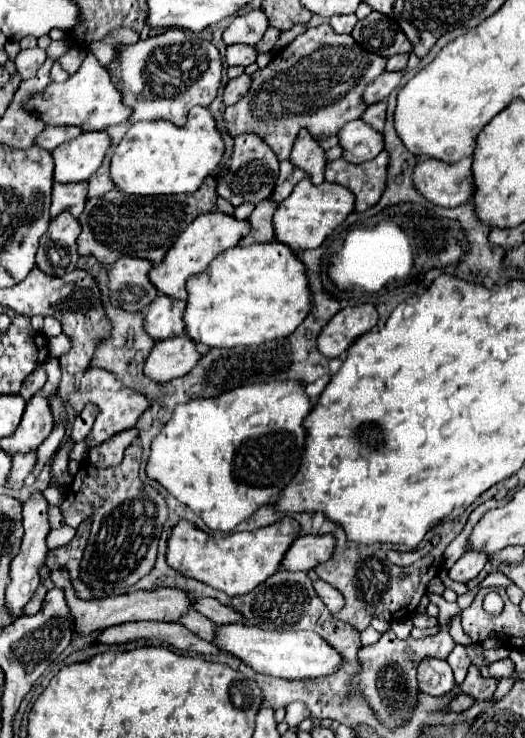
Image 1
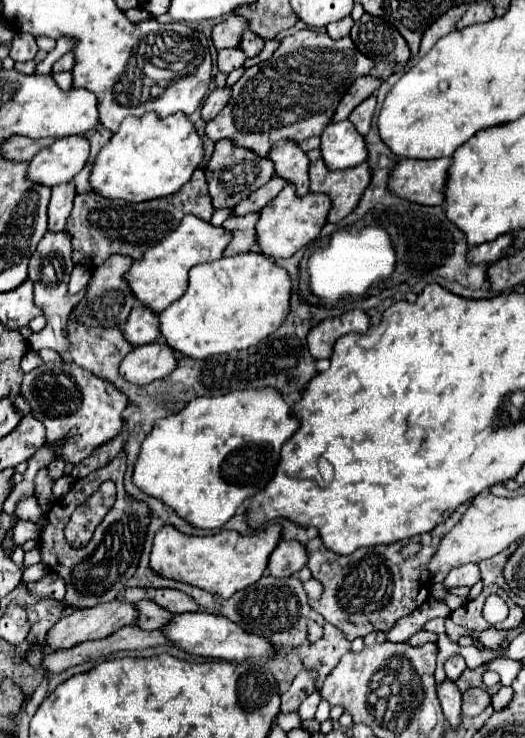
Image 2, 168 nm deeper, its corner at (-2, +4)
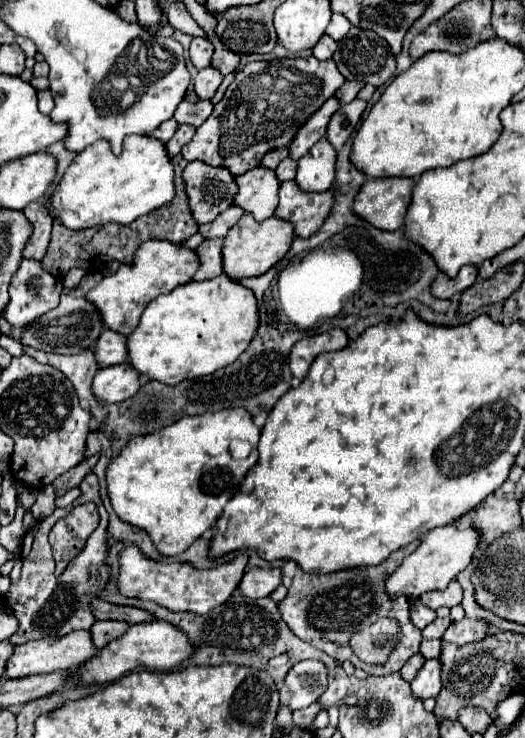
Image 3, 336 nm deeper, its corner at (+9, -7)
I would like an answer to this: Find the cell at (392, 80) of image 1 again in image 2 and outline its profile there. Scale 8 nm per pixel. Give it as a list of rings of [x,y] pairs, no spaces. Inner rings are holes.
[[[364,75],[364,77],[358,77],[354,83],[352,83],[352,89],[348,89],[348,93],[342,97],[340,105],[336,107],[336,113],[332,115],[332,123],[336,121],[342,121],[346,119],[354,107],[358,107],[364,99],[368,99],[378,87],[380,87],[380,79],[376,77],[370,77],[370,75]]]

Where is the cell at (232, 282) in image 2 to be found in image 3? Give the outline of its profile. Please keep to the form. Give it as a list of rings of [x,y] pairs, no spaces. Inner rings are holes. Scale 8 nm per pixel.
[[[227,274],[203,282],[187,282],[147,304],[139,328],[127,336],[129,362],[137,372],[165,384],[213,374],[233,364],[251,344],[259,328],[259,308],[253,290]]]

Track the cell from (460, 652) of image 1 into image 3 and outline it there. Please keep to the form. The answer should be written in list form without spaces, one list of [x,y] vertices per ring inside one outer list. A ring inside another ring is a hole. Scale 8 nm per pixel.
[[[429,658],[425,660],[423,668],[411,682],[413,694],[421,700],[437,696],[441,690],[441,660],[439,658]]]

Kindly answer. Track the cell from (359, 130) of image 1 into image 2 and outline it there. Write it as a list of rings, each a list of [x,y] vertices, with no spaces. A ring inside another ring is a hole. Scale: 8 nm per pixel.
[[[350,121],[330,123],[328,129],[324,129],[322,133],[320,151],[322,151],[322,159],[326,167],[332,171],[356,167],[364,163],[368,157],[366,143],[362,135],[356,133]]]

